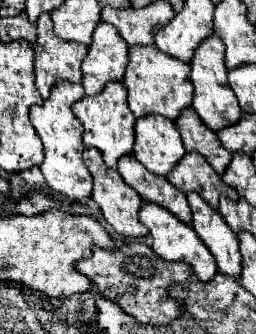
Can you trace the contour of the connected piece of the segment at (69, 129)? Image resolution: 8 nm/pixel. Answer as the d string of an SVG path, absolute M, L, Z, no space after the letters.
M70 82L54 84L44 104L30 108L30 122L44 144L44 162L40 164L44 180L54 192L60 192L70 200L84 200L92 192L92 176L82 158L84 152L82 122L72 112L72 104L82 96L84 96L84 88L80 84L70 84Z

